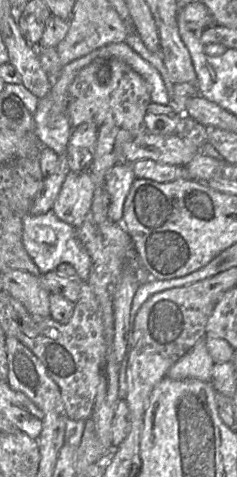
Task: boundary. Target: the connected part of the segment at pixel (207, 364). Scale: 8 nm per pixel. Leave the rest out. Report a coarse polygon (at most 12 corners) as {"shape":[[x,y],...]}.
{"shape":[[202,339],[165,377],[211,382],[215,362]]}

